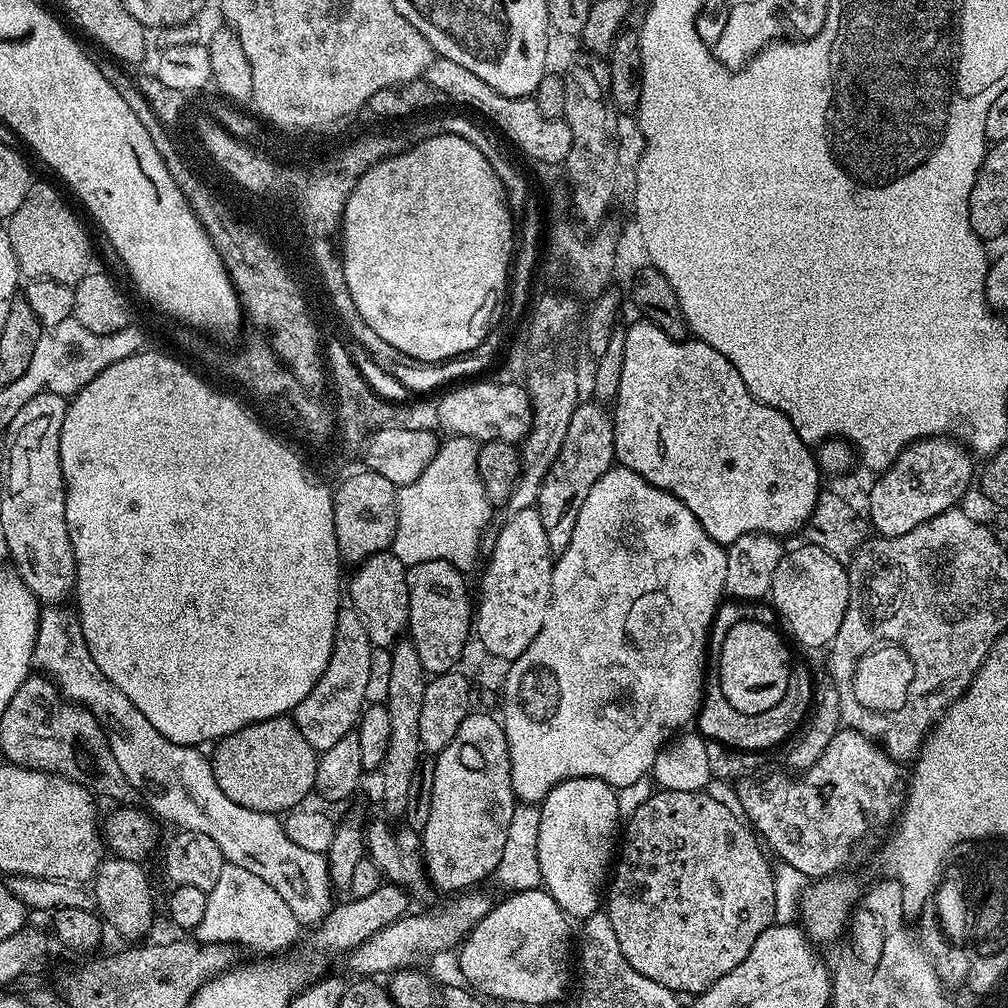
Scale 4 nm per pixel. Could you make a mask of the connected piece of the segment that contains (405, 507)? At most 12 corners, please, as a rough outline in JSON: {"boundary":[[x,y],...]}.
{"boundary":[[449,437],[397,489],[390,551],[468,572],[492,510],[480,445]]}

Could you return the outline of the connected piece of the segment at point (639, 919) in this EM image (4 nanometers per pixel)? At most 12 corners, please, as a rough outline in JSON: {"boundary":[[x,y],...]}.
{"boundary":[[709,792],[627,817],[626,962],[712,988],[775,921],[757,833]]}

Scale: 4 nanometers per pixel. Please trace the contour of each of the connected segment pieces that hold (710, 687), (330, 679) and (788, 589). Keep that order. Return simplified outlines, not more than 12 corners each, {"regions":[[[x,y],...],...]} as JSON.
{"regions":[[[793,667],[786,694],[757,716],[726,702],[706,668],[700,736],[743,752],[783,745],[804,723],[814,679]],[[342,610],[322,678],[290,713],[318,753],[359,725],[373,647]],[[804,542],[774,570],[770,603],[804,648],[846,618],[845,561]]]}

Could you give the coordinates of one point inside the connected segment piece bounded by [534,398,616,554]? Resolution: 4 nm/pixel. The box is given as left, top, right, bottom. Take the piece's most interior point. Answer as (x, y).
(589, 451)

